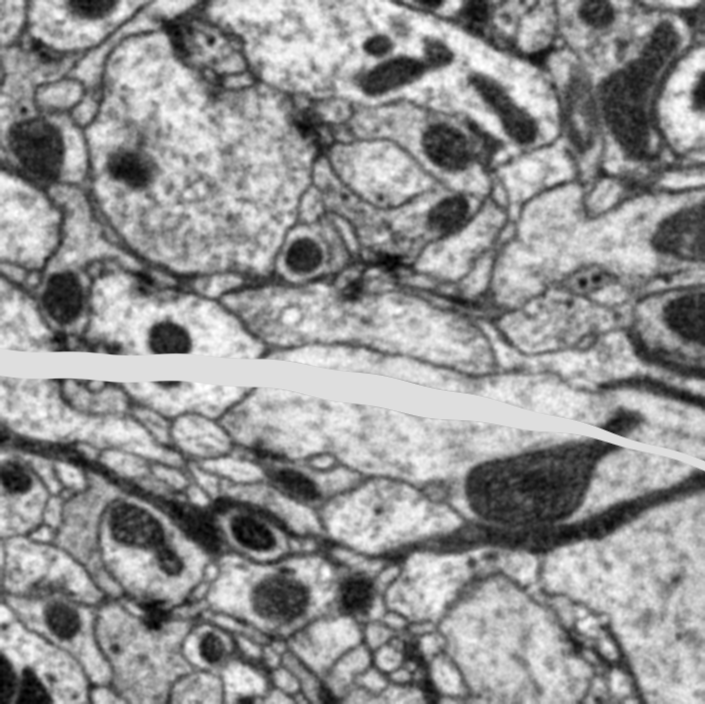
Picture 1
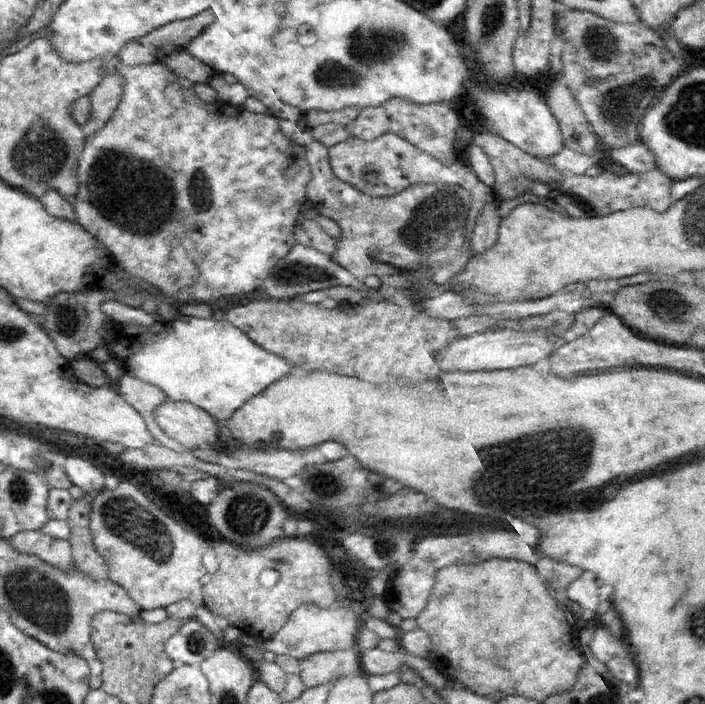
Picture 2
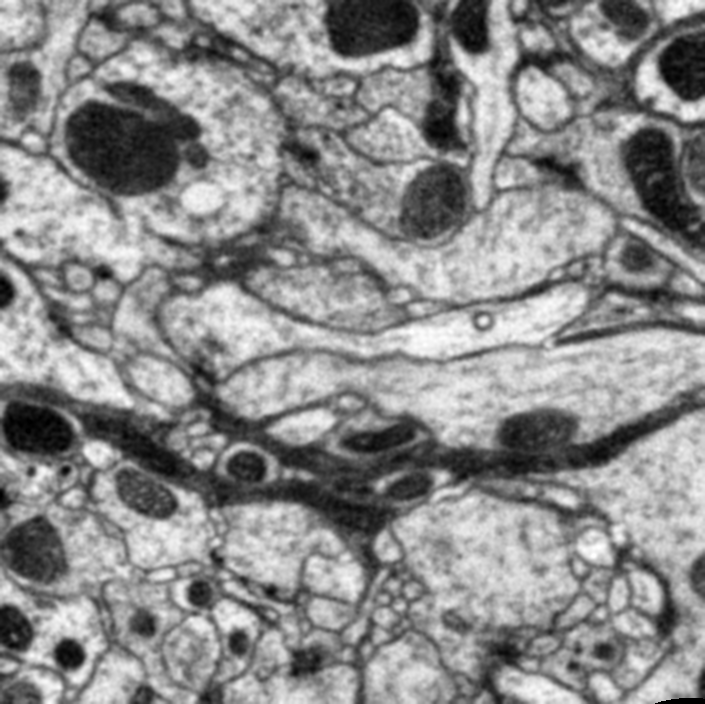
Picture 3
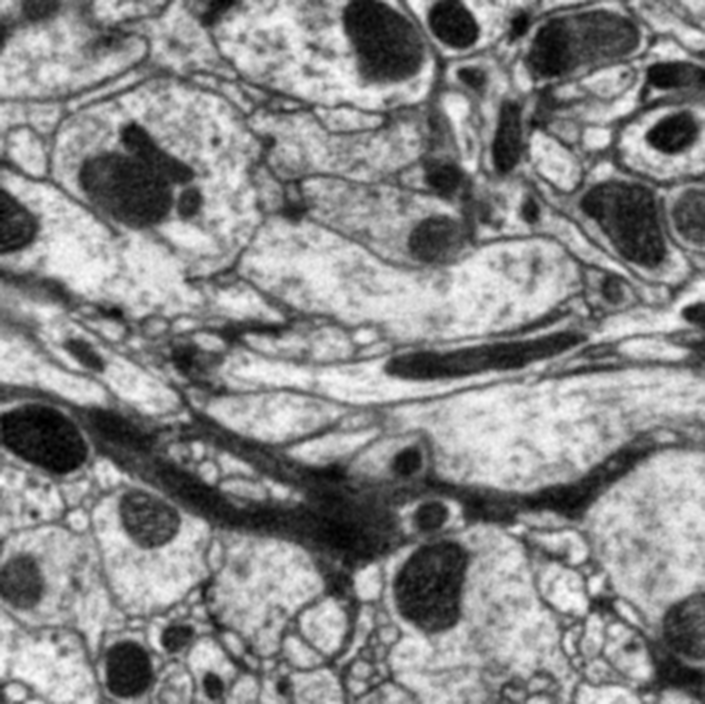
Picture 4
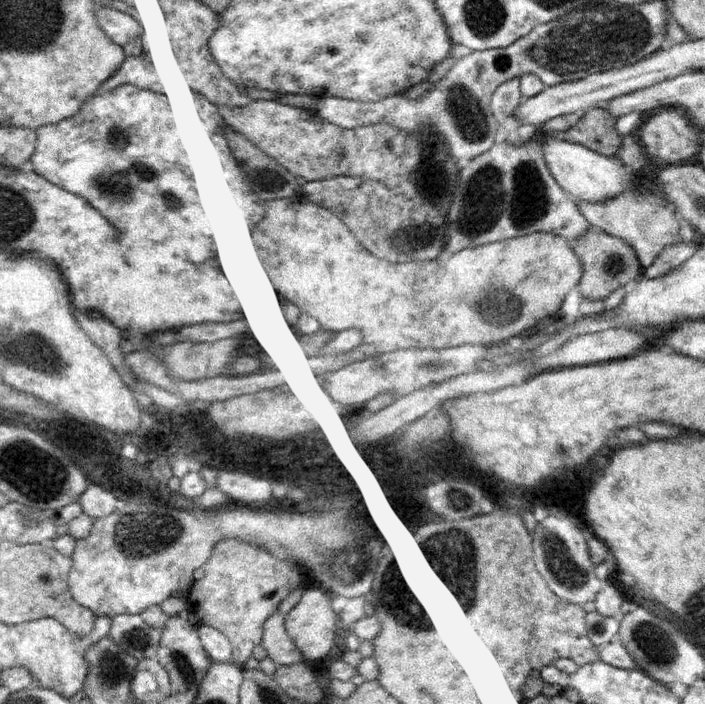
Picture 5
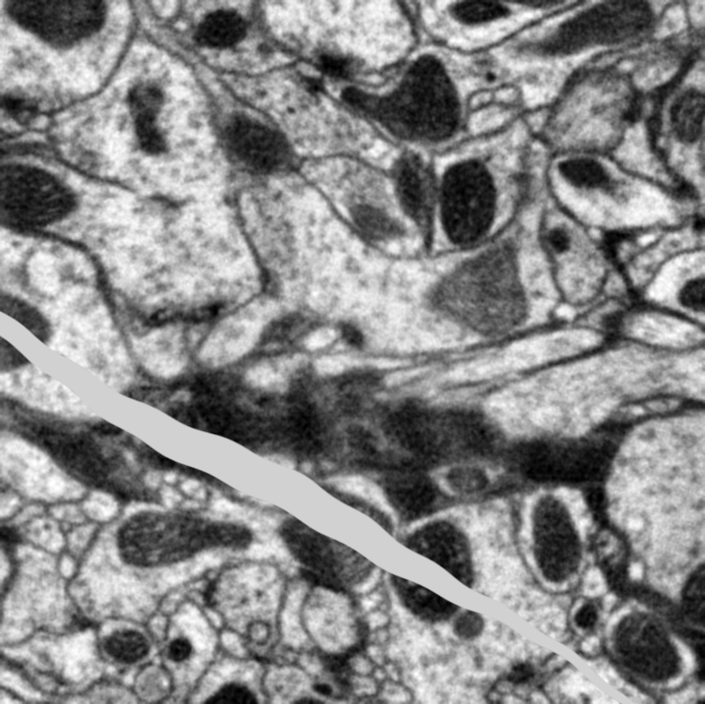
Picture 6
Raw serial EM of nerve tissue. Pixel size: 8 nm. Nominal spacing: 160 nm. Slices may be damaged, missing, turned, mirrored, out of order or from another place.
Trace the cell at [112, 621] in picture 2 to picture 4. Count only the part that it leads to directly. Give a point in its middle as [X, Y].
[128, 668]

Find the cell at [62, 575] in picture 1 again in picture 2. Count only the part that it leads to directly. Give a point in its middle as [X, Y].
[57, 553]

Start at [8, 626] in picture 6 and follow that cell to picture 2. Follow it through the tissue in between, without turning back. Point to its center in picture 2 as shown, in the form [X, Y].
[59, 608]

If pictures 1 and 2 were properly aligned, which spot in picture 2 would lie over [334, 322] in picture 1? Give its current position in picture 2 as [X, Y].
[336, 338]

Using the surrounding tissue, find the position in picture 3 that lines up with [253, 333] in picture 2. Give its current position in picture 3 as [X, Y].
[258, 287]

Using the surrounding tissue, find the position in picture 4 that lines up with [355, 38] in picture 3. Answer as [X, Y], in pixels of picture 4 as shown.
[373, 78]

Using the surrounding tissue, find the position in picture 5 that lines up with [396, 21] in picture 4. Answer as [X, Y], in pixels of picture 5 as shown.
[418, 9]

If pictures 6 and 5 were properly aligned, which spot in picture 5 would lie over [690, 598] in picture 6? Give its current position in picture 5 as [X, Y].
[704, 603]

